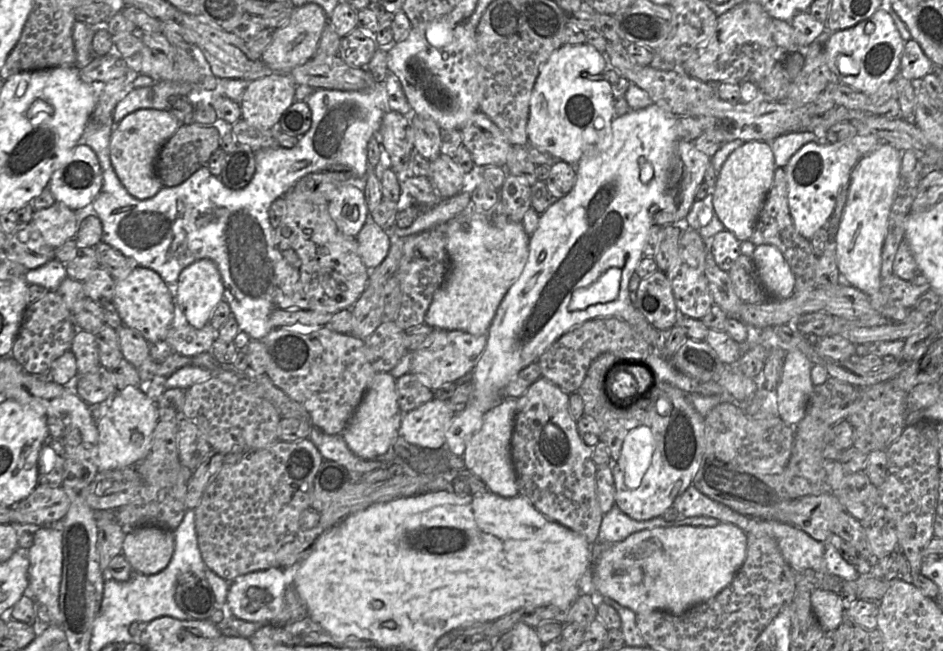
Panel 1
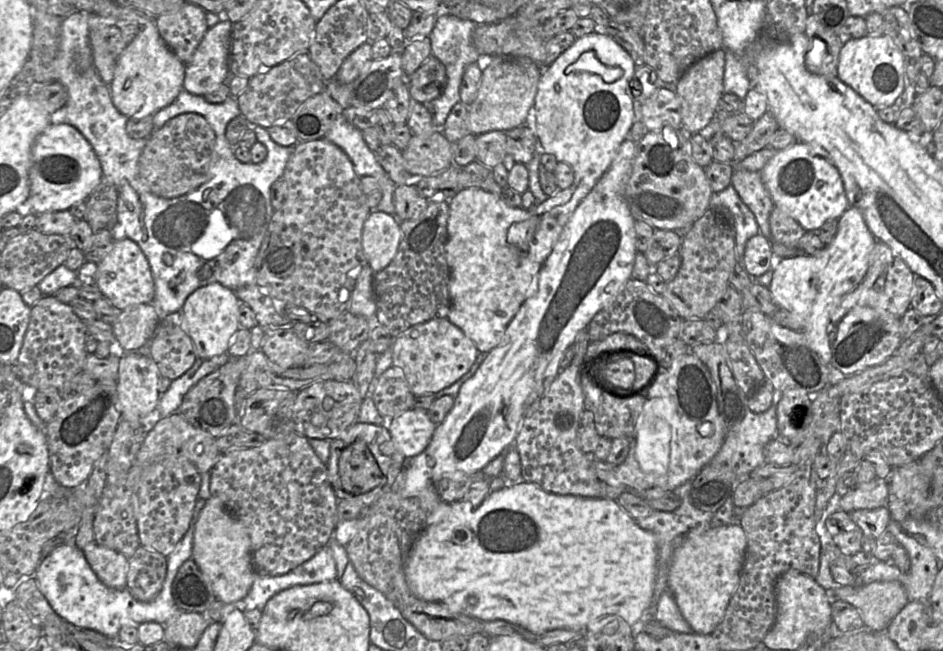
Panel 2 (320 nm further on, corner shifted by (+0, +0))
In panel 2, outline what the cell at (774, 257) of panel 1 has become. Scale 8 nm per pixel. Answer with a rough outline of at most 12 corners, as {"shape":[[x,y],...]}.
{"shape":[[849,206],[814,255],[776,261],[768,289],[831,362],[831,314],[877,239]]}

